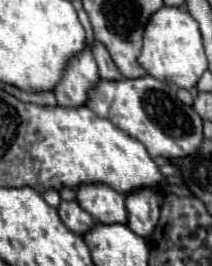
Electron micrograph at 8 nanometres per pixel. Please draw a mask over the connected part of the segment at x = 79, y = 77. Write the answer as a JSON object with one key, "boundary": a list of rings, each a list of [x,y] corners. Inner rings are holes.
{"boundary":[[[91,50],[77,54],[67,68],[69,70],[65,70],[61,82],[53,90],[57,102],[61,106],[85,106],[89,100],[89,90],[93,90],[93,86],[101,80]]]}

